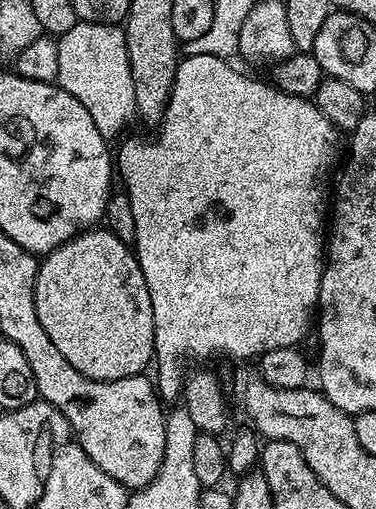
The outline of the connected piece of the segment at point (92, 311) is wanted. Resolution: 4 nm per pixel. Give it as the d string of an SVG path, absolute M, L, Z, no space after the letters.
M90 228L40 259L37 267L37 283L35 284L35 308L39 312L39 324L43 324L43 332L47 332L47 336L51 336L51 344L55 344L55 348L59 348L59 352L63 352L67 361L87 378L96 378L107 382L113 382L117 378L130 378L133 374L141 374L144 371L144 366L148 362L150 365L154 361L153 305L141 265L137 263L136 253L126 243L120 242L108 228Z

